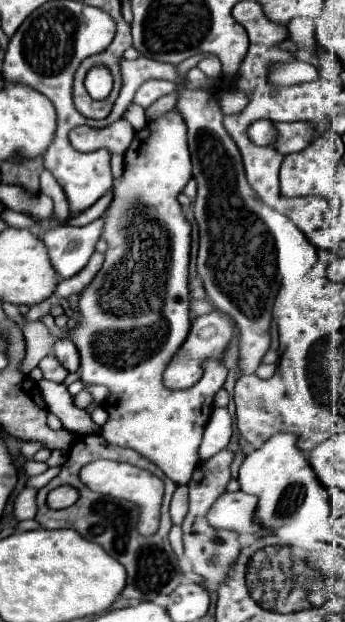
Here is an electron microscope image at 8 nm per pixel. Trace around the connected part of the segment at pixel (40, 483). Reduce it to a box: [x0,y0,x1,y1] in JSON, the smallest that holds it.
[27,467,61,489]

